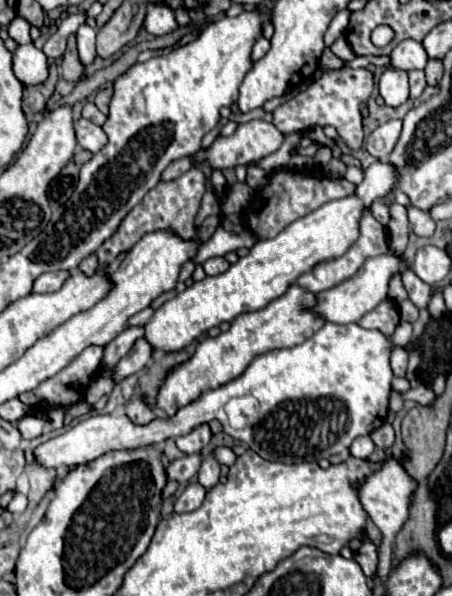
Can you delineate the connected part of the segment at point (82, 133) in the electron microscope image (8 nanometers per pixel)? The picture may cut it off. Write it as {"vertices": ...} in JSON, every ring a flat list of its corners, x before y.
{"vertices":[[83,117,75,123,75,133,77,133,77,143,91,153,97,153,107,145,105,131,93,121,87,121]]}

